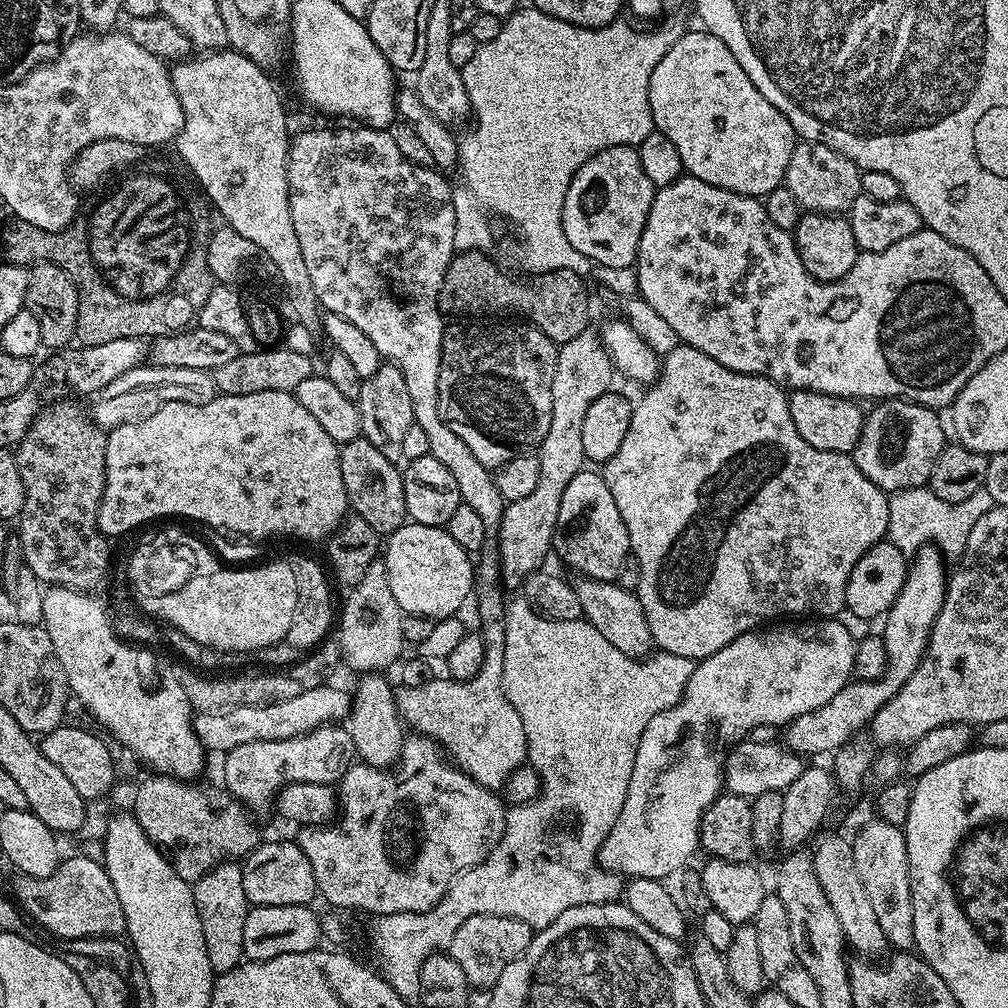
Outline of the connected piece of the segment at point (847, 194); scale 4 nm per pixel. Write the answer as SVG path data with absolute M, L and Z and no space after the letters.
M800 142L790 158L784 184L790 190L790 194L794 194L801 209L809 212L844 214L852 207L856 197L861 195L860 174L861 169L857 168L853 160L846 158L841 152L835 152L830 146Z

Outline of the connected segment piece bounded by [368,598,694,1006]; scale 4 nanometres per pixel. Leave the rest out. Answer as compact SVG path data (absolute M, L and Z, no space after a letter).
M523 598L507 601L504 625L506 626L506 654L502 662L502 682L506 690L506 698L510 698L514 710L518 710L518 718L522 718L522 730L526 730L526 746L528 747L527 763L540 776L540 792L525 804L513 804L505 811L504 833L494 846L492 853L481 864L476 864L470 870L462 873L430 911L386 914L375 917L371 921L372 925L368 928L368 940L372 943L373 954L376 955L375 967L388 985L398 994L398 998L402 998L402 1002L406 1006L420 1004L418 974L422 970L422 962L428 956L433 956L435 952L447 949L448 943L454 938L454 930L458 930L458 926L462 926L462 922L466 922L466 918L474 918L478 914L494 914L506 918L518 918L530 925L533 930L539 930L550 926L550 922L554 922L554 918L558 918L558 914L566 914L566 910L570 910L574 906L610 904L621 899L621 877L615 872L607 872L600 867L598 859L600 847L602 842L606 842L606 834L610 834L614 822L618 822L618 814L622 814L622 802L626 802L626 790L630 786L630 774L634 770L634 754L638 754L638 742L642 738L642 730L646 730L646 726L650 722L650 718L654 718L654 714L658 714L680 701L680 695L684 692L686 682L690 682L690 674L694 667L694 661L690 658L682 658L678 654L670 654L669 652L657 651L644 659L622 654L622 650L610 646L610 642L606 642L606 638L602 638L602 634L598 634L598 630L594 630L594 626L587 620L583 618L579 620L551 620L545 616L539 616Z

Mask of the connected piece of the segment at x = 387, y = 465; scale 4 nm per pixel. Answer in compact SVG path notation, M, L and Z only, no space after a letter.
M358 439L343 445L340 450L342 482L346 486L348 503L355 515L366 518L372 529L381 534L391 534L408 520L404 477L401 469L393 461L375 448L370 441Z

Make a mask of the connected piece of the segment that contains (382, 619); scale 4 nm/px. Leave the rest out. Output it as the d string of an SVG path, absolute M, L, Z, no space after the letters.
M376 559L366 574L357 584L351 585L348 597L344 600L344 609L338 612L338 639L340 642L340 655L345 665L356 671L356 674L376 674L381 670L388 670L392 663L401 659L400 651L406 648L402 634L402 622L405 613L401 612L398 602L394 598L394 590L390 590L390 578L386 575L386 566L383 559Z

